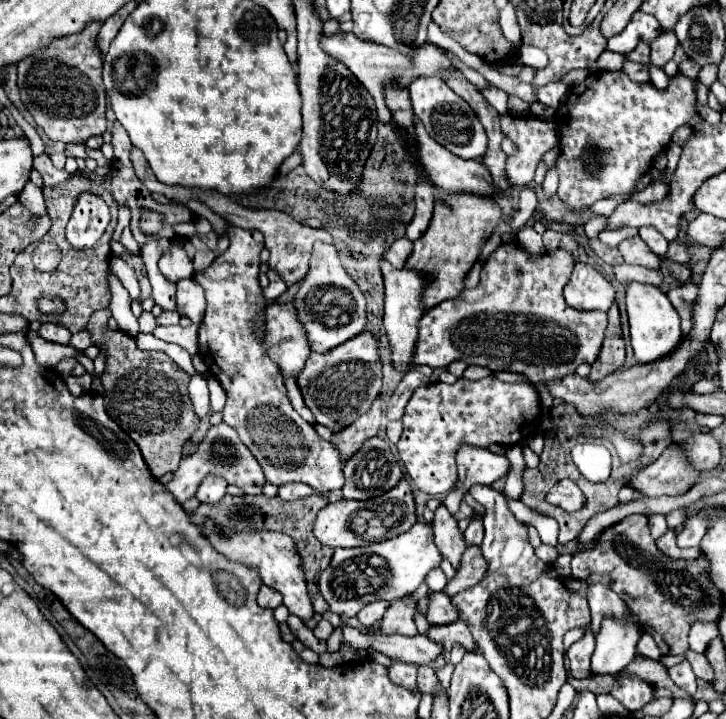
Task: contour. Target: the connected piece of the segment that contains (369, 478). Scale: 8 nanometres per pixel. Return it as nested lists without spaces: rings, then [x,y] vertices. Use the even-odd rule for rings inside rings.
[[[372,437],[364,441],[360,451],[356,451],[352,459],[344,461],[344,477],[346,477],[346,483],[342,487],[344,499],[370,499],[370,497],[378,497],[386,493],[388,489],[392,489],[402,479],[402,469],[396,457],[392,455],[388,441],[380,437]]]

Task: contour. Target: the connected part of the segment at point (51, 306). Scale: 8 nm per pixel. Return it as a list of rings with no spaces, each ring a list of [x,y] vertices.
[[[40,299],[40,311],[46,311],[46,313],[62,313],[64,311],[64,305],[62,305],[62,301],[60,299]]]

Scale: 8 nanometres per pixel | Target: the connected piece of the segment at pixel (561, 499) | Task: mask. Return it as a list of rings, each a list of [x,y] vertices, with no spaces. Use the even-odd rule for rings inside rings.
[[[562,479],[560,483],[556,483],[548,491],[546,499],[548,499],[548,503],[562,507],[564,511],[576,511],[576,509],[580,509],[584,505],[584,493],[570,479]]]

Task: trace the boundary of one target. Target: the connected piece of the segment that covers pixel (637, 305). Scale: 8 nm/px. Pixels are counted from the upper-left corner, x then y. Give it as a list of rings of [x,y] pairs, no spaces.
[[[628,283],[626,287],[626,311],[628,311],[628,321],[630,321],[630,337],[632,337],[632,347],[638,363],[652,363],[664,355],[668,355],[682,337],[680,331],[680,317],[672,303],[668,301],[666,293],[662,293],[654,285],[644,285],[644,283]]]

